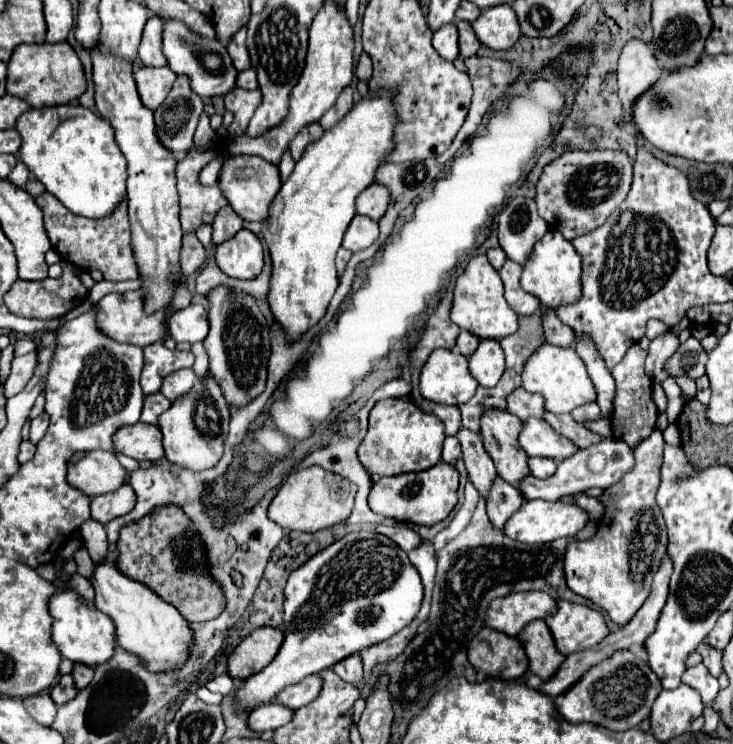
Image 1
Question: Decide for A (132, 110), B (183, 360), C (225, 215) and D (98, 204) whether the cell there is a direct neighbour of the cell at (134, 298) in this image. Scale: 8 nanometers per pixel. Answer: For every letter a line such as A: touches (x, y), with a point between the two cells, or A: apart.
A: touches (143, 306)
B: touches (151, 344)
C: apart
D: apart

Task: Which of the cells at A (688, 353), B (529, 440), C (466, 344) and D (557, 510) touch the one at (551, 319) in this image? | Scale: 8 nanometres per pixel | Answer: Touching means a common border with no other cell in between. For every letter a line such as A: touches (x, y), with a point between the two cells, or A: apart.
A: apart
B: apart
C: apart
D: apart

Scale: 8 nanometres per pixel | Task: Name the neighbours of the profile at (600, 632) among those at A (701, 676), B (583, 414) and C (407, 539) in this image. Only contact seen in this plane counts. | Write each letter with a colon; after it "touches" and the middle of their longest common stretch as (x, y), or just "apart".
A: apart
B: apart
C: apart

